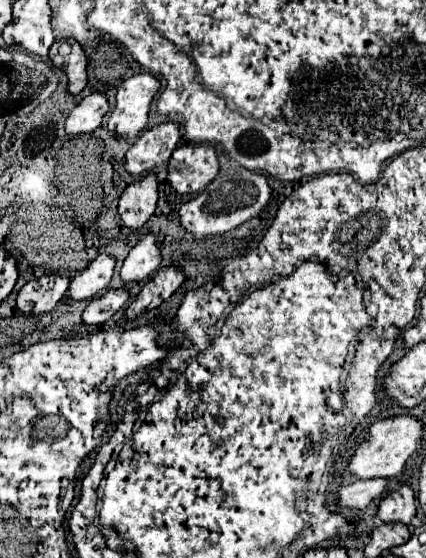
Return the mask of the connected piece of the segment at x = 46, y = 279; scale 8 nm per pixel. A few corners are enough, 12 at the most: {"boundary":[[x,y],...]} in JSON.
{"boundary":[[58,274],[28,282],[18,292],[26,316],[52,310],[70,278]]}

